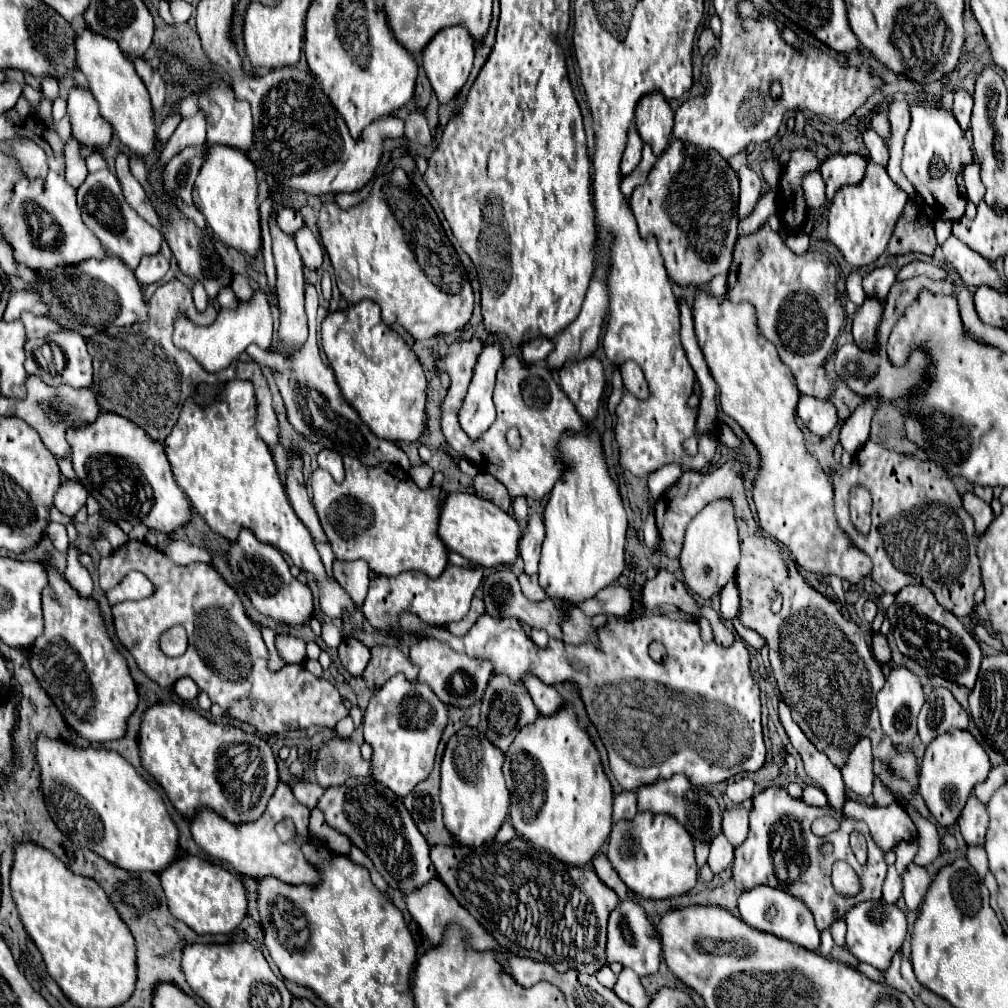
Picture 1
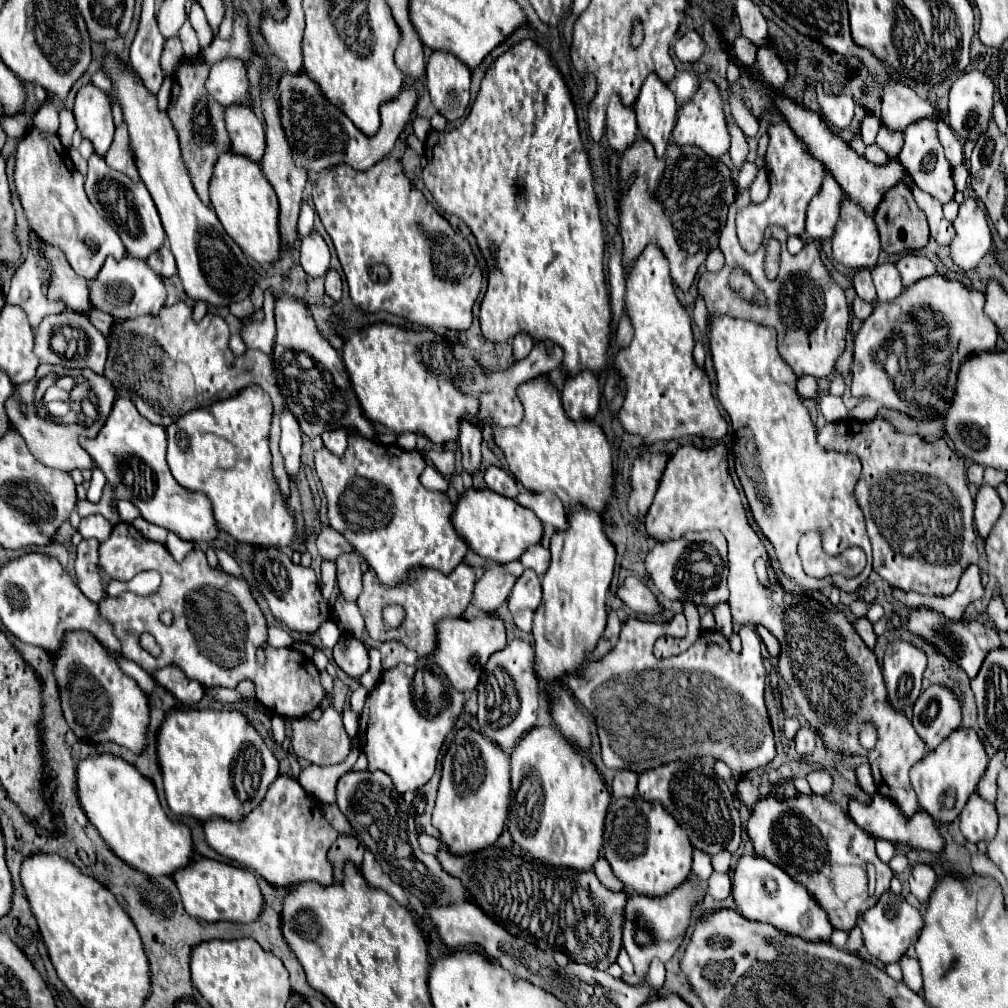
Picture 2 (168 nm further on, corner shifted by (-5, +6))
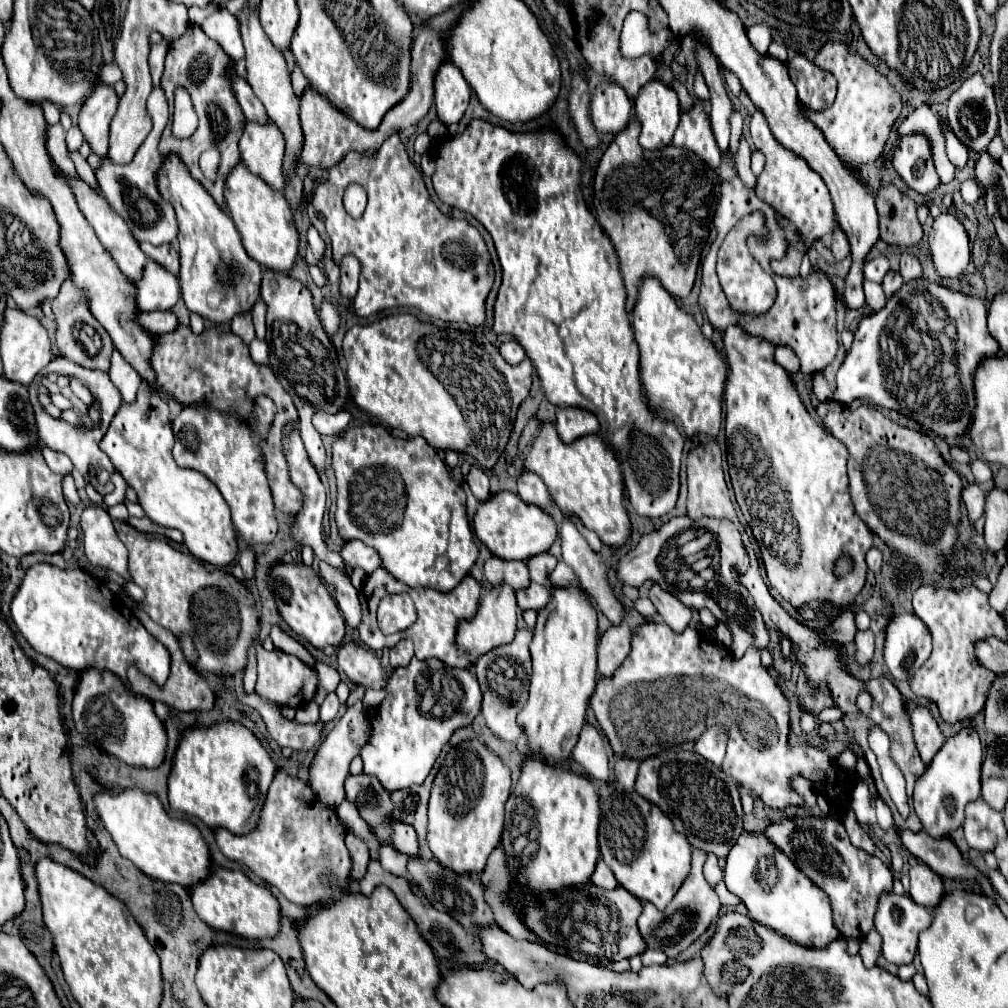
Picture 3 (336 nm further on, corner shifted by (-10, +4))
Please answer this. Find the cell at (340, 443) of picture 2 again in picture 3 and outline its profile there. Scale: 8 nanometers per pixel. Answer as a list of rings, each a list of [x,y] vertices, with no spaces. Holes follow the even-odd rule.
[[[316,411],[312,417],[312,423],[322,435],[338,435],[338,433],[346,431],[350,419],[352,419],[352,415],[348,411],[338,411],[338,413]]]

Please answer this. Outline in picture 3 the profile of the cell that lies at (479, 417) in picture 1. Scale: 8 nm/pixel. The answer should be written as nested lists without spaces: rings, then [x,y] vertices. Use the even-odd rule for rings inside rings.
[[[472,467],[470,469],[470,473],[466,477],[466,483],[468,483],[472,495],[478,501],[486,501],[490,497],[490,493],[488,493],[488,477],[486,477],[486,473],[480,467]]]

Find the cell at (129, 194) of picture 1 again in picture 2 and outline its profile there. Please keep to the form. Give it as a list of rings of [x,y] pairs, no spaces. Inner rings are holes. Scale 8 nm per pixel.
[[[123,123],[121,127],[117,127],[113,145],[111,145],[109,153],[105,155],[105,161],[107,161],[107,165],[109,165],[111,169],[125,173],[125,175],[131,177],[135,183],[139,181],[139,173],[137,173],[137,169],[135,169],[133,157],[131,157],[131,149],[129,149],[129,135],[127,135],[127,129],[125,129],[125,123]]]

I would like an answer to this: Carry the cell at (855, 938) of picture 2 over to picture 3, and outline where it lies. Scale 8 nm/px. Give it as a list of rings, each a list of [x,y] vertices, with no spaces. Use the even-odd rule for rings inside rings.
[[[872,931],[860,943],[860,957],[866,967],[874,967],[880,953],[882,953],[882,937],[878,935],[878,931]]]

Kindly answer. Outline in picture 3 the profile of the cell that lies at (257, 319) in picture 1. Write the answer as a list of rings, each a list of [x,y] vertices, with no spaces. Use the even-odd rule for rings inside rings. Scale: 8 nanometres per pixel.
[[[286,427],[284,451],[286,451],[286,457],[288,457],[288,467],[290,467],[292,481],[300,487],[300,491],[302,491],[302,495],[304,495],[304,505],[302,505],[300,513],[296,515],[296,519],[294,519],[290,537],[294,541],[302,541],[302,546],[310,547],[316,557],[324,557],[330,566],[343,569],[345,564],[344,561],[342,561],[342,557],[340,557],[338,553],[334,553],[334,551],[328,551],[326,545],[324,545],[322,522],[324,517],[324,503],[326,503],[326,491],[324,491],[324,485],[322,485],[322,481],[320,481],[320,477],[318,477],[318,471],[316,471],[316,469],[312,467],[312,463],[308,461],[308,455],[306,455],[306,449],[302,447],[302,439],[300,439],[300,435],[298,435],[298,429]]]

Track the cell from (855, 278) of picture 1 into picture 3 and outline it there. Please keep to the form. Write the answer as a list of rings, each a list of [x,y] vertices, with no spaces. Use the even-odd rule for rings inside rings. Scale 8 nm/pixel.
[[[864,281],[864,293],[866,293],[866,305],[874,311],[882,309],[886,305],[886,295],[882,291],[880,283],[872,283],[872,281]]]

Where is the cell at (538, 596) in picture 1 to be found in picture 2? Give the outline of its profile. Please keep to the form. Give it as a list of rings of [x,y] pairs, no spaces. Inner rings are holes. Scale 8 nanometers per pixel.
[[[525,569],[525,573],[517,579],[507,601],[511,615],[525,609],[535,611],[537,605],[541,605],[541,595],[543,595],[541,579],[537,577],[537,573],[533,573],[533,569]]]

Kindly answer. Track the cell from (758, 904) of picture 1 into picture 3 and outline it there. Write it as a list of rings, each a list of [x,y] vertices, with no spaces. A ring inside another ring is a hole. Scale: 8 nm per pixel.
[[[744,831],[730,847],[724,865],[724,883],[750,911],[750,919],[774,929],[802,947],[826,947],[840,933],[832,921],[830,899],[786,855],[758,831]]]

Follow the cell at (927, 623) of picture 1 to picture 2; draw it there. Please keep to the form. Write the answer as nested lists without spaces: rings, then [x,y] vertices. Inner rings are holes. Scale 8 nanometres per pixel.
[[[929,607],[913,609],[905,621],[905,627],[911,633],[915,633],[917,637],[921,637],[923,641],[927,641],[929,645],[933,645],[949,661],[963,667],[965,673],[969,675],[969,679],[975,679],[975,675],[979,673],[981,663],[987,657],[987,653],[995,647],[1001,647],[1001,639],[993,627],[977,623],[977,621],[955,621],[955,619],[949,619],[943,613],[929,609]]]

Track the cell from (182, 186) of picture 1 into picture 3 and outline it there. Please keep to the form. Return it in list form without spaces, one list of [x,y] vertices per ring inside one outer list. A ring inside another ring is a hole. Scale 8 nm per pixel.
[[[192,23],[186,33],[178,39],[174,39],[170,43],[170,49],[166,53],[166,67],[164,67],[164,75],[160,81],[160,87],[164,89],[166,97],[174,97],[174,87],[182,85],[188,89],[188,93],[192,95],[196,113],[200,117],[200,125],[194,131],[194,135],[190,135],[188,139],[174,139],[170,133],[170,125],[166,125],[166,129],[162,131],[160,143],[158,147],[172,147],[174,155],[178,155],[182,159],[182,163],[188,167],[190,175],[202,183],[202,187],[214,197],[214,201],[226,211],[226,201],[224,201],[224,181],[228,177],[228,173],[232,171],[234,165],[240,163],[240,151],[238,151],[238,139],[242,135],[242,129],[246,125],[246,117],[242,115],[242,109],[234,97],[232,91],[232,81],[228,79],[226,69],[230,71],[230,67],[234,67],[234,59],[210,37],[204,35],[204,31],[200,29],[200,25]],[[208,147],[218,147],[218,151],[222,153],[222,163],[220,163],[220,171],[218,171],[218,179],[216,181],[208,181],[198,165],[198,157],[202,151],[206,151]]]

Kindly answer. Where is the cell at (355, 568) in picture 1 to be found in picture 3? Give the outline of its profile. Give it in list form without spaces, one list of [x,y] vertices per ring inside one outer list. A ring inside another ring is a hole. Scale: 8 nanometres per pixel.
[[[322,560],[319,562],[319,568],[324,581],[330,583],[336,591],[336,603],[338,603],[338,609],[342,611],[342,617],[344,617],[346,625],[352,627],[352,629],[358,629],[358,625],[362,621],[362,609],[360,609],[358,591],[350,583],[348,573],[346,571],[336,571],[326,561]]]

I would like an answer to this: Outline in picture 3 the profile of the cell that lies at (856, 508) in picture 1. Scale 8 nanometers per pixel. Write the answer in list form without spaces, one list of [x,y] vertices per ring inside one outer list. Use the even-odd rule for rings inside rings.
[[[728,327],[724,335],[724,347],[730,365],[724,391],[726,461],[736,501],[752,529],[754,539],[760,545],[768,583],[782,595],[784,601],[796,607],[818,603],[818,599],[848,603],[864,587],[864,557],[874,545],[874,533],[860,519],[850,499],[846,447],[810,417],[788,373],[774,361],[774,345],[764,339],[748,343],[746,337],[746,331],[740,331],[740,327]],[[842,557],[852,559],[852,571],[846,575],[836,575],[836,561]]]

